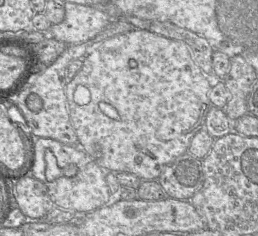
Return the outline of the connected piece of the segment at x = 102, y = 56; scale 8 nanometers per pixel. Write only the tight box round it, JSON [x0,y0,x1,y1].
[66,29,214,181]

